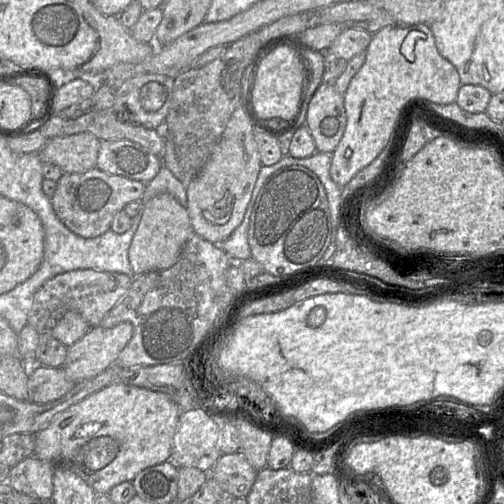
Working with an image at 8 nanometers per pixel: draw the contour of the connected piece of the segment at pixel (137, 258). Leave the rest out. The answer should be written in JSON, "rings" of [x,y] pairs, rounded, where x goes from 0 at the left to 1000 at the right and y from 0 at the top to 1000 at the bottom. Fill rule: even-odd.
{"rings":[[[319,383],[298,395],[284,411],[278,442],[256,490],[256,520],[266,548],[345,526],[383,462],[371,413],[349,393],[333,383]]]}

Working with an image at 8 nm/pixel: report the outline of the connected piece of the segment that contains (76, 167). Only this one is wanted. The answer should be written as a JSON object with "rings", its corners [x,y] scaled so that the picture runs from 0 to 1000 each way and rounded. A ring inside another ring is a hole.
{"rings":[[[177,262],[97,276],[77,300],[83,321],[115,329],[127,343],[167,343],[190,331],[200,278]]]}

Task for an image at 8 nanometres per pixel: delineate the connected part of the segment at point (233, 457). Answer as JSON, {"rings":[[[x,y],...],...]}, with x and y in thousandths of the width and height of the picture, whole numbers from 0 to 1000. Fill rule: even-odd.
{"rings":[[[478,895],[440,901],[413,938],[442,974],[466,986],[488,986],[510,944],[510,935]]]}

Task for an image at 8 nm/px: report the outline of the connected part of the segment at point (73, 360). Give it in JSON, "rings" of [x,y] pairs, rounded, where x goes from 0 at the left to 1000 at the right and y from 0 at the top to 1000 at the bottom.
{"rings":[[[258,639],[222,651],[188,647],[137,687],[127,722],[133,748],[147,760],[185,750],[230,720],[266,661]]]}

